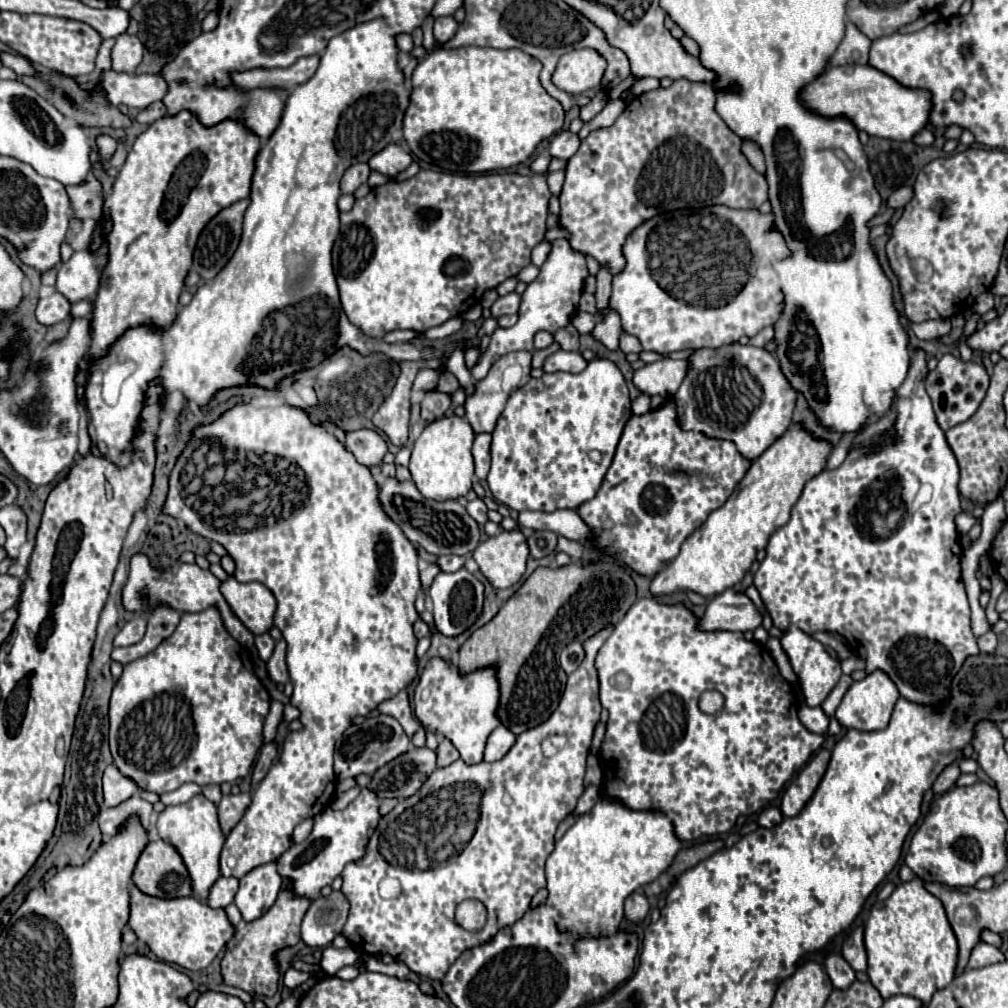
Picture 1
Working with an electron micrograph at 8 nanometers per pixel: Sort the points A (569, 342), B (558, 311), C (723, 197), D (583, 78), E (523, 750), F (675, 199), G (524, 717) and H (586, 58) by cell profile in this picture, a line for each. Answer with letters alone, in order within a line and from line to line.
A
B
C F
D H
E
G

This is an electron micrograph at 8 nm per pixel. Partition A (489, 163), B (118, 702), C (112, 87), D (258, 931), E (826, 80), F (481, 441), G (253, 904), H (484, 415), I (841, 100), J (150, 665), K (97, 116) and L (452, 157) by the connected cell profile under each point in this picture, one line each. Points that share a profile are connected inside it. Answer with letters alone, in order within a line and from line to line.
A L
B J
C
D
E I
F
G
H
K

